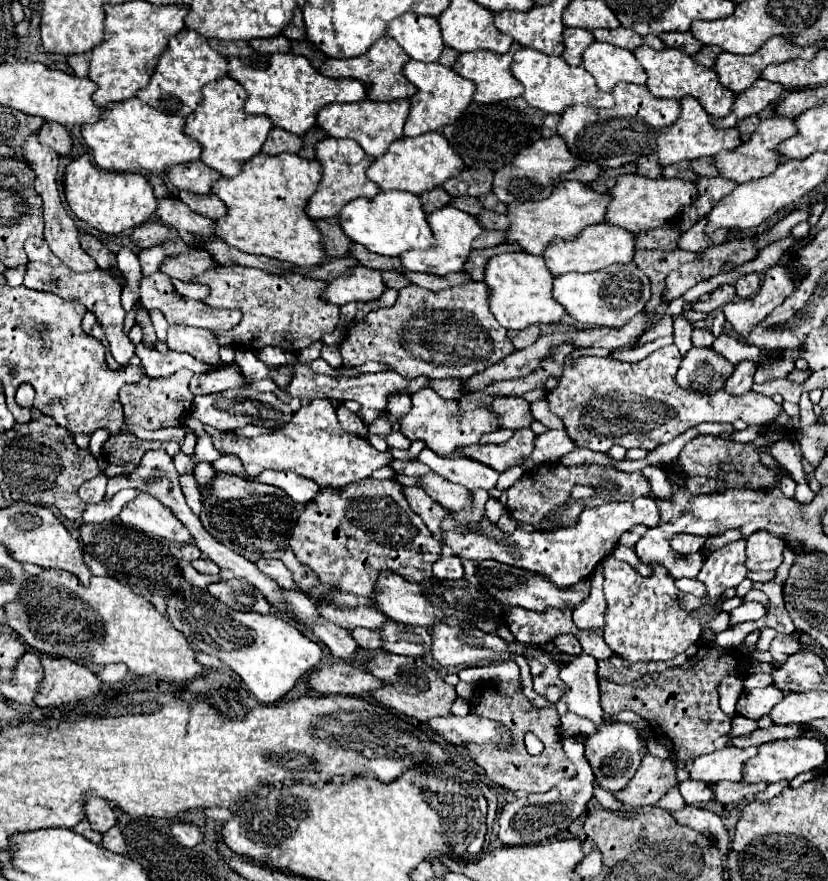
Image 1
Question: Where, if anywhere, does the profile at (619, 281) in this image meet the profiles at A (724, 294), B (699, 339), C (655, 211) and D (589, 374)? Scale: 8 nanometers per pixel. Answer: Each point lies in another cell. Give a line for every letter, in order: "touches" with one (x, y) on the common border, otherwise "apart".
A: apart
B: apart
C: apart
D: apart

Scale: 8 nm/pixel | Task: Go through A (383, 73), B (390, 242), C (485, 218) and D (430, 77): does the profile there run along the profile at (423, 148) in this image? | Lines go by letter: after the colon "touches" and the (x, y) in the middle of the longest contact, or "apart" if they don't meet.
A: apart
B: touches (401, 190)
C: apart
D: touches (421, 133)

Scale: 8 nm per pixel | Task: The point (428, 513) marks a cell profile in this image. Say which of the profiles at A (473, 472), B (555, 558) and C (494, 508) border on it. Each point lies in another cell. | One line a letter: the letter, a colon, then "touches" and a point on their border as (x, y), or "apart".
A: apart
B: touches (440, 523)
C: apart

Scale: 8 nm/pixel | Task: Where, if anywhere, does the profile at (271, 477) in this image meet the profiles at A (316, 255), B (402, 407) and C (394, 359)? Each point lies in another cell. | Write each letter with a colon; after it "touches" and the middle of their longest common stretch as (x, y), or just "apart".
A: apart
B: apart
C: apart

